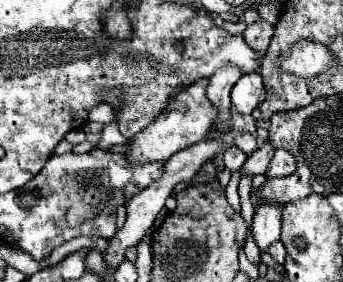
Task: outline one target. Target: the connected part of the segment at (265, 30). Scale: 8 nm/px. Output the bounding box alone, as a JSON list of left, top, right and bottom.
[243,20,273,54]

